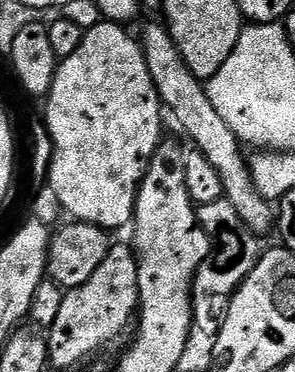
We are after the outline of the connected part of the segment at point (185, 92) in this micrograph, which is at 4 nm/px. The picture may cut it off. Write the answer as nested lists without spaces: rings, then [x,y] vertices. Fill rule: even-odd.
[[[164,23],[149,24],[139,35],[139,43],[145,61],[147,70],[151,70],[151,78],[155,82],[155,90],[159,94],[162,105],[166,109],[173,111],[173,116],[177,119],[177,124],[193,139],[192,147],[215,166],[219,174],[220,181],[223,182],[225,191],[224,199],[235,206],[239,218],[254,234],[262,234],[268,228],[272,229],[275,224],[275,212],[270,201],[264,200],[259,193],[253,181],[253,175],[249,173],[249,161],[246,153],[243,151],[243,145],[237,139],[235,130],[223,122],[223,117],[215,106],[211,106],[211,98],[207,94],[205,84],[198,76],[191,74],[187,62],[183,62],[183,54],[179,54],[179,46],[171,38],[168,27]]]

